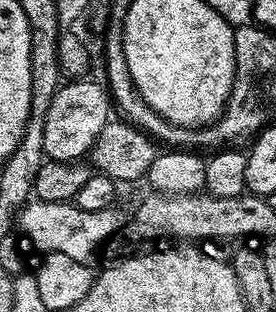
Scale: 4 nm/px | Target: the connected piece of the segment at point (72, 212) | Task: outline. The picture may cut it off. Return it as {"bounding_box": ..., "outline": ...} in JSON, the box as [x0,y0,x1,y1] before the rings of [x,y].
{"bounding_box":[17,200,119,262],"outline":[[[28,200],[18,212],[17,225],[23,233],[39,248],[40,254],[60,253],[69,259],[90,262],[91,256],[99,249],[106,237],[111,237],[119,229],[119,217],[114,208],[87,211],[71,201]]]}

